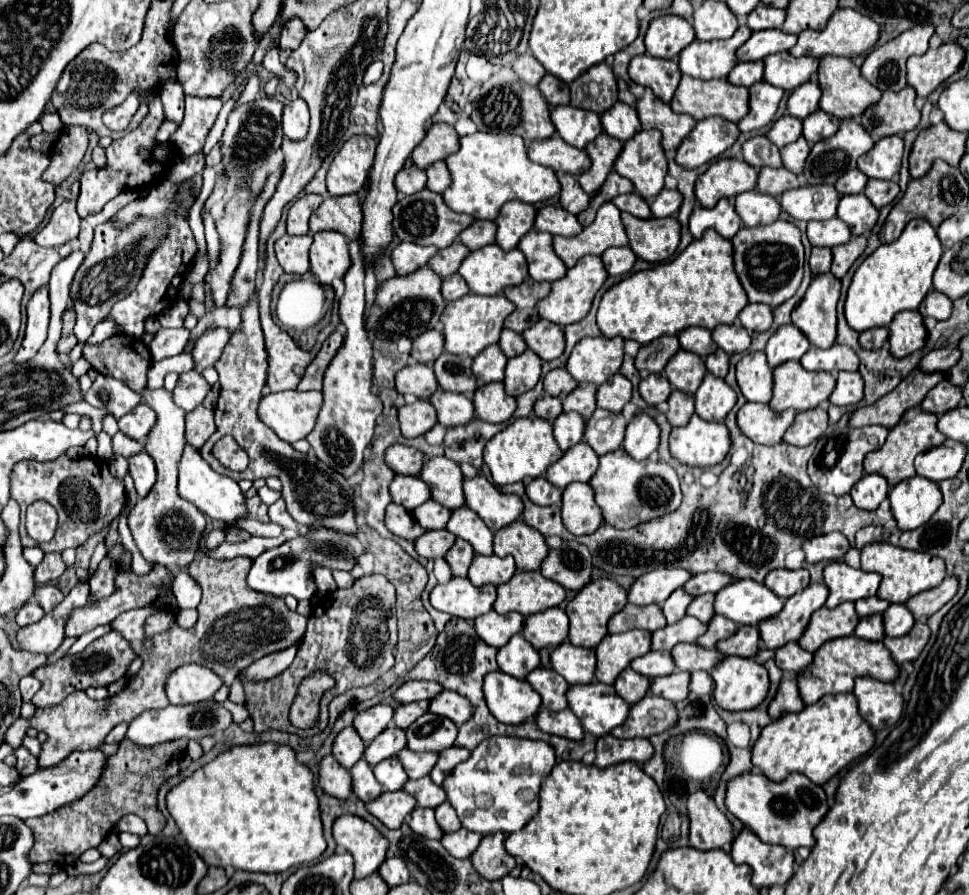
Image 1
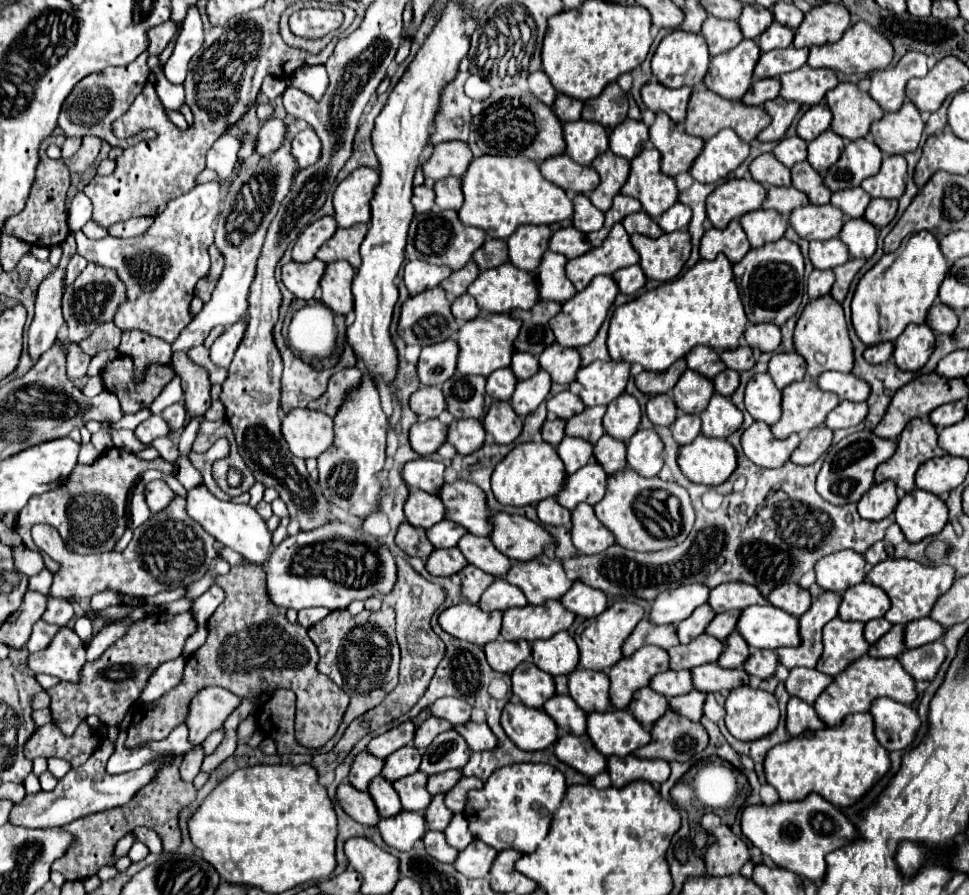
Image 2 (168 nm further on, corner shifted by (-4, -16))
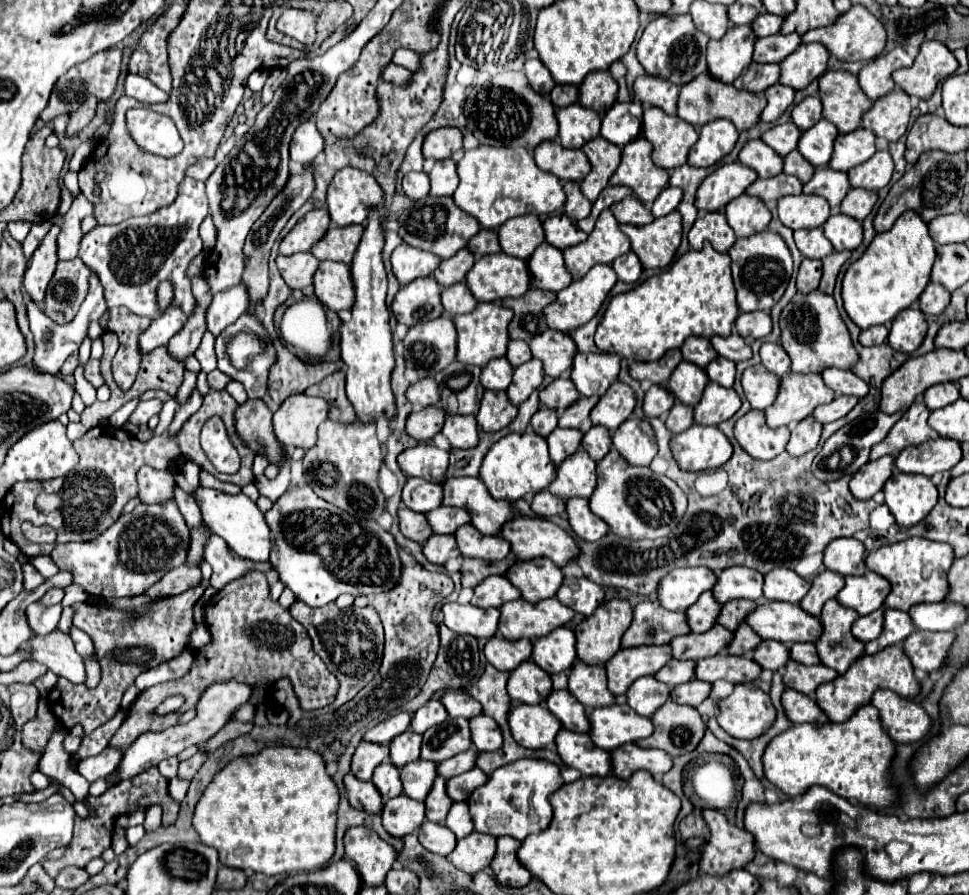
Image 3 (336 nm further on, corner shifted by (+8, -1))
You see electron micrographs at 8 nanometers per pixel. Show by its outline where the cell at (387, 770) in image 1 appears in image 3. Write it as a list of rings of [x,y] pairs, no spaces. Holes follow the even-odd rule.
[[[424,759],[412,761],[406,767],[402,767],[400,771],[402,771],[404,795],[418,799],[418,801],[424,801],[434,785],[434,779],[438,777],[436,767],[438,765],[434,761],[424,761]]]

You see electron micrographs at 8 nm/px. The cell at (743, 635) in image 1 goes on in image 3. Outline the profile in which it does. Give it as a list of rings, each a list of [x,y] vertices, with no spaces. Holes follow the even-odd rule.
[[[762,641],[754,651],[754,661],[760,663],[764,669],[776,671],[790,661],[788,649],[790,647],[780,641]]]

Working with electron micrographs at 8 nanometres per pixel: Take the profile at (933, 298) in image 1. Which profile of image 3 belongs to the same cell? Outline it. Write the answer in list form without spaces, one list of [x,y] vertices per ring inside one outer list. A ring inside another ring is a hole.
[[[928,283],[920,295],[920,311],[926,315],[940,315],[950,303],[950,293],[940,283]]]

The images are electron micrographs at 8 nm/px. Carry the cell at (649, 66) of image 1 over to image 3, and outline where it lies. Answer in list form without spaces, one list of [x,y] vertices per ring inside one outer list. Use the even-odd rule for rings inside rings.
[[[642,75],[634,83],[634,97],[638,101],[650,103],[652,107],[664,109],[668,115],[676,113],[676,101],[678,101],[678,87],[670,85],[668,81],[662,81],[652,75]]]

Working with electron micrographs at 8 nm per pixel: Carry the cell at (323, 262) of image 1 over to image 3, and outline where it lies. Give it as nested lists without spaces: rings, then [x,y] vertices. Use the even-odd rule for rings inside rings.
[[[322,261],[314,275],[314,293],[330,311],[338,313],[340,309],[350,309],[354,301],[350,267],[344,263]]]

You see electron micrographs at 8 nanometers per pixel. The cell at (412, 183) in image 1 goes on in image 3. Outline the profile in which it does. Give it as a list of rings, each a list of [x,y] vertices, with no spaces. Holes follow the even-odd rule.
[[[406,173],[404,179],[402,179],[402,189],[412,201],[424,199],[430,191],[428,175],[426,173]]]

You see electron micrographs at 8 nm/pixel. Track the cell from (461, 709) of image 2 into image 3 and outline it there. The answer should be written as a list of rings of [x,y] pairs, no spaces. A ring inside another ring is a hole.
[[[446,691],[440,699],[450,717],[466,717],[472,719],[482,713],[482,705],[466,691]]]

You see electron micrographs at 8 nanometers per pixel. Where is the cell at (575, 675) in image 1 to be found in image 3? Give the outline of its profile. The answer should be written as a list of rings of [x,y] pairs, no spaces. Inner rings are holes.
[[[576,661],[568,675],[568,691],[588,711],[616,703],[616,697],[608,691],[606,685],[604,665],[584,665],[582,661]]]

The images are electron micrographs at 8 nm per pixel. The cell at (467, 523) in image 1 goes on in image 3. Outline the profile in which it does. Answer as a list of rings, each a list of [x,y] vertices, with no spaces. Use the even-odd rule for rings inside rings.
[[[464,525],[456,531],[456,541],[462,557],[472,559],[486,559],[486,561],[500,561],[510,555],[510,545],[506,539],[498,537],[486,537],[480,531],[476,531],[472,525]]]

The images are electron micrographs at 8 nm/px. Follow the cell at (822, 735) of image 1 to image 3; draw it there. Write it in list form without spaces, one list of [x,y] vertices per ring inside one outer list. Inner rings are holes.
[[[866,705],[844,723],[792,725],[768,743],[762,763],[766,779],[788,797],[798,797],[812,785],[822,785],[848,801],[884,809],[898,805],[898,791],[890,779],[894,755],[896,745],[882,729],[878,709]]]

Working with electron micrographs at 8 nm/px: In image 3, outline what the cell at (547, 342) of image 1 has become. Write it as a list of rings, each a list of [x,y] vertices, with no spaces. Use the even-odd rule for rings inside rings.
[[[552,329],[530,341],[532,355],[544,363],[544,373],[550,377],[560,377],[566,369],[572,367],[576,355],[576,343],[568,333],[556,333]]]

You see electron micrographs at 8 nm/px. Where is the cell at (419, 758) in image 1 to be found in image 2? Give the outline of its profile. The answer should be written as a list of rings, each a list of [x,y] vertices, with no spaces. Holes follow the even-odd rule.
[[[448,770],[448,772],[442,772],[442,774],[430,776],[428,778],[428,792],[444,794],[444,792],[448,792],[460,780],[460,776],[462,776],[460,770]]]

